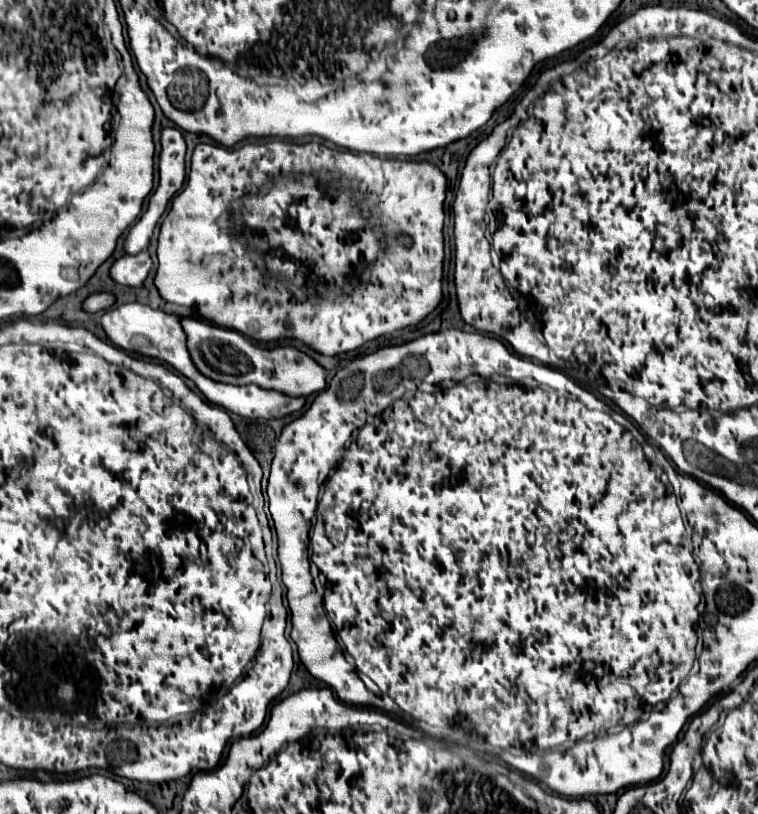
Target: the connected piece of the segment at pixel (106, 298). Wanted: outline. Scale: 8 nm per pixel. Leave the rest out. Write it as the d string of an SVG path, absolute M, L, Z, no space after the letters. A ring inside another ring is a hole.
M99 292L99 294L93 294L89 296L85 302L83 302L83 308L87 312L99 312L99 310L107 310L115 304L115 294L111 292Z

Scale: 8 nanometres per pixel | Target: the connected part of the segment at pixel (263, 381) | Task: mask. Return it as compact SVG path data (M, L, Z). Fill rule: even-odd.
M183 318L181 322L183 330L187 330L187 346L195 366L213 380L229 384L257 384L289 396L309 396L325 388L325 368L293 346L259 348L235 330L227 330L197 318Z

